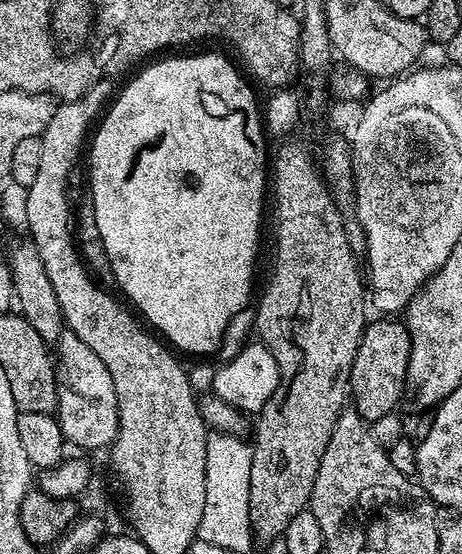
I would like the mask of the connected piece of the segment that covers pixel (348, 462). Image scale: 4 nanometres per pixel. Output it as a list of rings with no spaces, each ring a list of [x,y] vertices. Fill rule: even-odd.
[[[344,409],[341,412],[333,429],[333,437],[329,437],[329,445],[325,453],[319,457],[317,477],[313,481],[309,509],[313,517],[317,517],[317,525],[339,523],[339,515],[347,511],[347,503],[355,504],[358,499],[363,499],[365,487],[371,487],[371,477],[367,477],[367,471],[393,469],[393,461],[389,461],[387,453],[388,448],[373,441],[371,428],[366,419],[362,419],[354,409]]]

